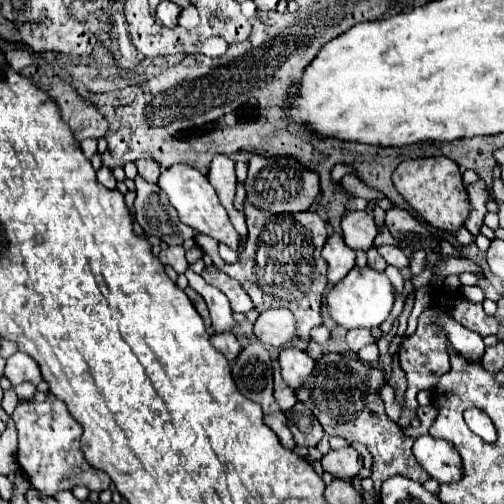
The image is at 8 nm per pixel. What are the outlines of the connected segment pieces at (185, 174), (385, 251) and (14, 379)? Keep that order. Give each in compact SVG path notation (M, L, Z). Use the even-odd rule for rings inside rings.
M174 164L162 172L158 186L168 194L170 204L178 210L178 216L186 226L194 228L200 234L216 238L218 242L226 244L232 250L238 250L238 232L234 230L226 208L220 204L216 190L210 186L210 182L204 174L200 174L196 168L192 168L188 164Z
M378 246L378 252L380 256L390 264L390 266L396 266L396 268L404 268L408 266L408 258L404 256L404 252L396 246Z
M16 352L6 360L4 376L12 382L12 386L18 386L22 382L30 382L30 384L36 386L36 384L42 382L38 364L24 352Z

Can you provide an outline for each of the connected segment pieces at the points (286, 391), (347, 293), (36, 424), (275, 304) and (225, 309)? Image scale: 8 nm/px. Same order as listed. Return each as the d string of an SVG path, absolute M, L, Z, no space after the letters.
M274 368L274 396L276 396L276 402L278 402L280 410L284 410L284 412L290 410L290 408L298 402L294 390L284 384L284 380L282 380L278 368Z
M368 266L366 268L354 268L352 272L348 272L348 276L342 282L338 282L328 292L326 302L328 302L328 314L338 326L342 326L346 330L374 328L374 326L380 326L388 318L388 314L394 306L392 284L386 278L386 274L370 270Z
M48 394L44 402L18 402L12 420L18 432L18 464L28 476L32 488L46 496L54 496L60 490L70 490L74 486L86 486L88 490L102 492L110 488L110 476L102 470L94 470L82 450L80 436L82 426L70 416L66 404L56 396Z
M250 210L246 224L248 242L238 262L226 264L216 254L212 256L214 266L244 286L258 312L264 312L268 308L288 308L296 318L298 338L308 340L310 330L322 324L320 304L328 280L326 260L320 256L320 250L328 238L326 222L316 212L266 214L260 210Z
M190 268L186 270L186 278L188 278L190 286L206 300L208 310L210 310L210 318L212 318L212 328L216 332L232 330L236 326L236 322L232 318L232 308L230 308L230 302L228 302L226 294L222 294L214 286L206 284L204 278L200 274L196 274L196 272L192 272Z

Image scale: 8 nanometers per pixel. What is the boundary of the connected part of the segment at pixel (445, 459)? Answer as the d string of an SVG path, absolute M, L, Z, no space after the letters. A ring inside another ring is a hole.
M428 434L418 436L414 442L414 456L420 466L426 468L426 472L440 484L462 478L462 460L458 458L454 446L446 440L436 440Z

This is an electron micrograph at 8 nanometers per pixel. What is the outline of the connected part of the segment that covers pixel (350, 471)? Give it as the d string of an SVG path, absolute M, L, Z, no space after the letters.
M352 446L330 450L320 462L322 462L324 472L332 474L334 478L344 478L344 480L350 480L362 470L362 458Z

